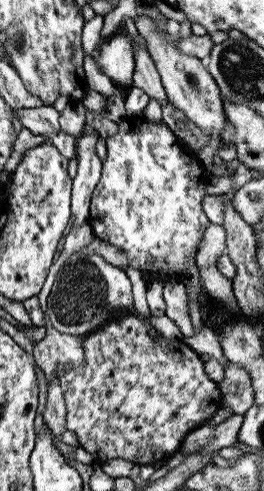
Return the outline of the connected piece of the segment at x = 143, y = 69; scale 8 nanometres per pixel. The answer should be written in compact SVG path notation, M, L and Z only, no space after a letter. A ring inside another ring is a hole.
M134 44L134 58L136 58L136 72L132 74L132 88L142 88L152 100L156 100L160 106L170 104L164 82L160 80L160 74L156 70L154 60L150 54L144 54L138 44Z

